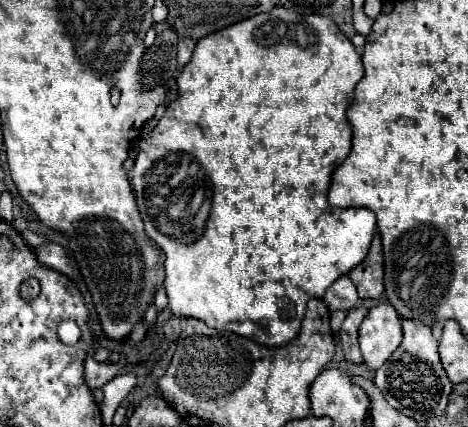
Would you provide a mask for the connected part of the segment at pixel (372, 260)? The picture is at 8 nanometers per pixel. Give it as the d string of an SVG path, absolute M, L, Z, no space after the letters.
M375 233L367 257L349 273L355 283L361 299L381 299L385 293L383 287L383 247L381 235Z

